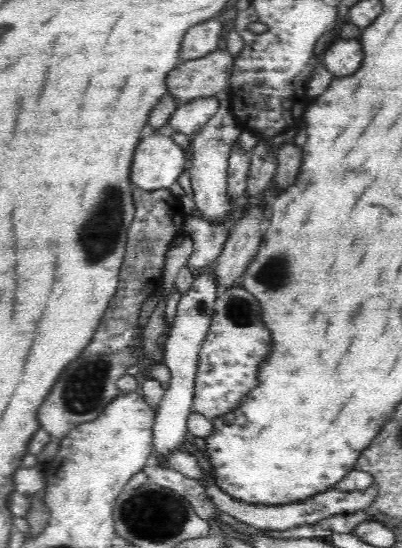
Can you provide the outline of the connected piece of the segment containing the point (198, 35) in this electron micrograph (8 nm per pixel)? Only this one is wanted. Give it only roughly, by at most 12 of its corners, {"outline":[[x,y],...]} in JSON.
{"outline":[[218,19],[194,25],[180,47],[182,61],[218,50]]}

